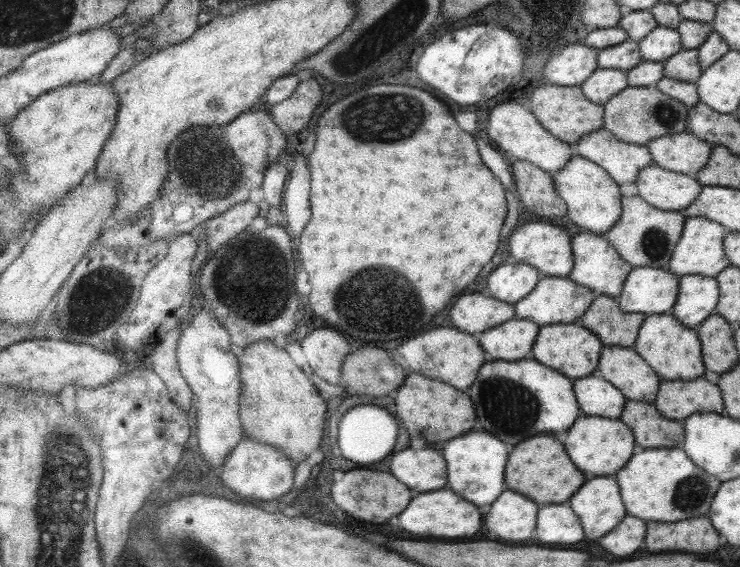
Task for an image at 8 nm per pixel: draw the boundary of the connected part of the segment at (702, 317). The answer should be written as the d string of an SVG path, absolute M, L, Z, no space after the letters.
M700 274L678 277L678 294L671 314L687 328L701 325L713 314L718 302L718 284L715 278Z

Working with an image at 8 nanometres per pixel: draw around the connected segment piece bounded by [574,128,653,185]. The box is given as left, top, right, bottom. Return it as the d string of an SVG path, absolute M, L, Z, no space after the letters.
M603 128L583 135L574 153L603 168L617 185L635 183L639 171L653 163L646 145L623 142Z

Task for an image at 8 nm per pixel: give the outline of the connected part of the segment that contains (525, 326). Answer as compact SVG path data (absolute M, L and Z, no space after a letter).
M513 318L483 332L479 344L495 360L531 358L531 346L539 327L531 320Z

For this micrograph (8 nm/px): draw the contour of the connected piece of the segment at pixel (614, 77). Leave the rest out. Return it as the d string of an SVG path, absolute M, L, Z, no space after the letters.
M597 67L580 87L587 100L603 106L611 96L627 87L626 72Z

